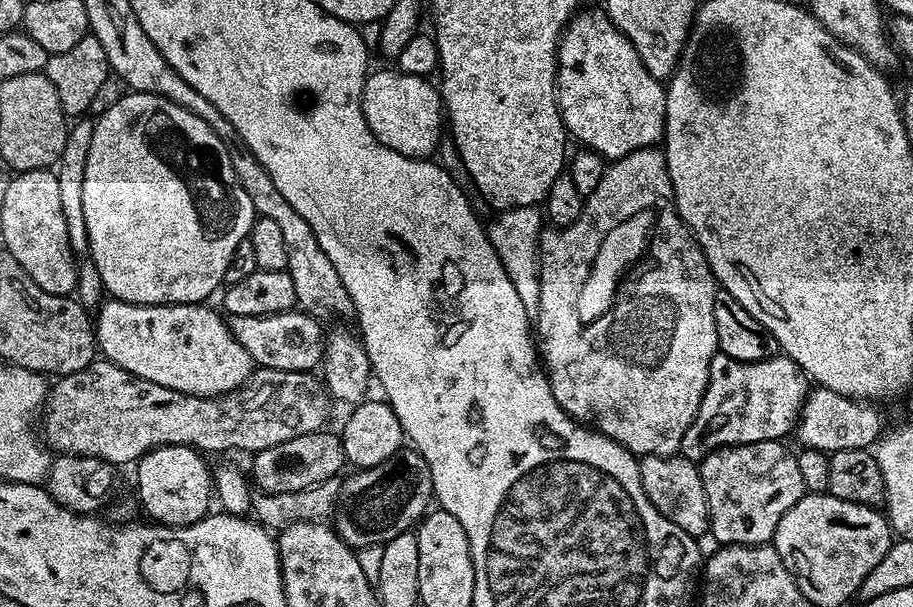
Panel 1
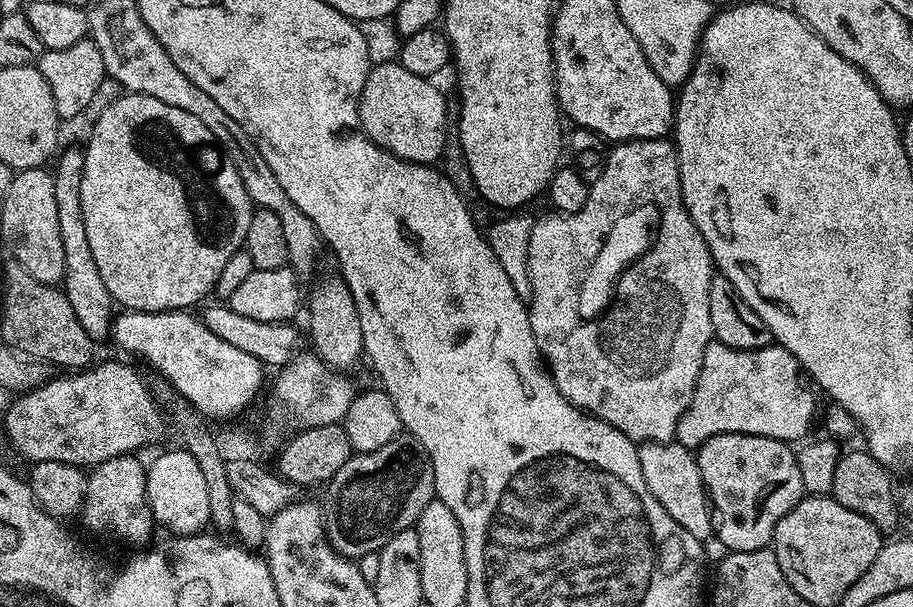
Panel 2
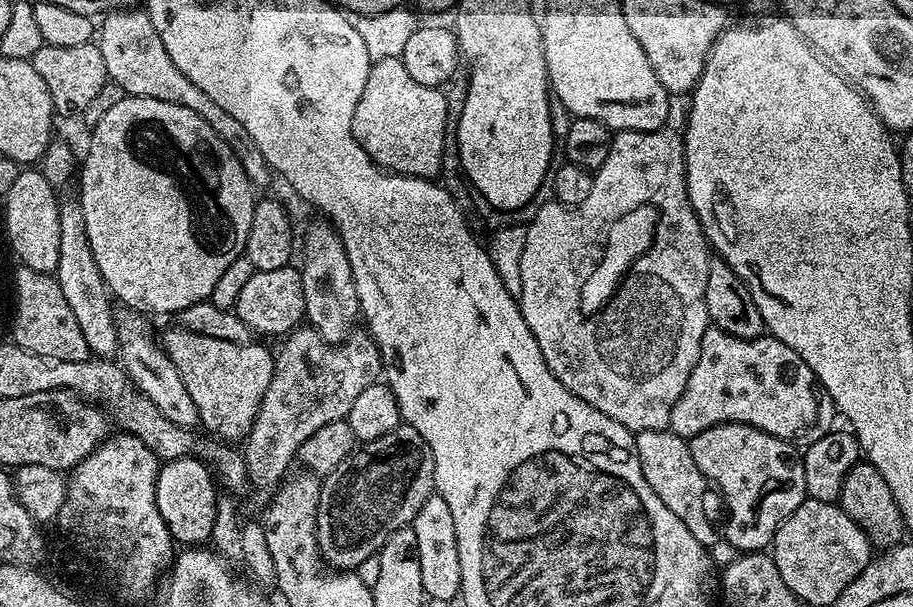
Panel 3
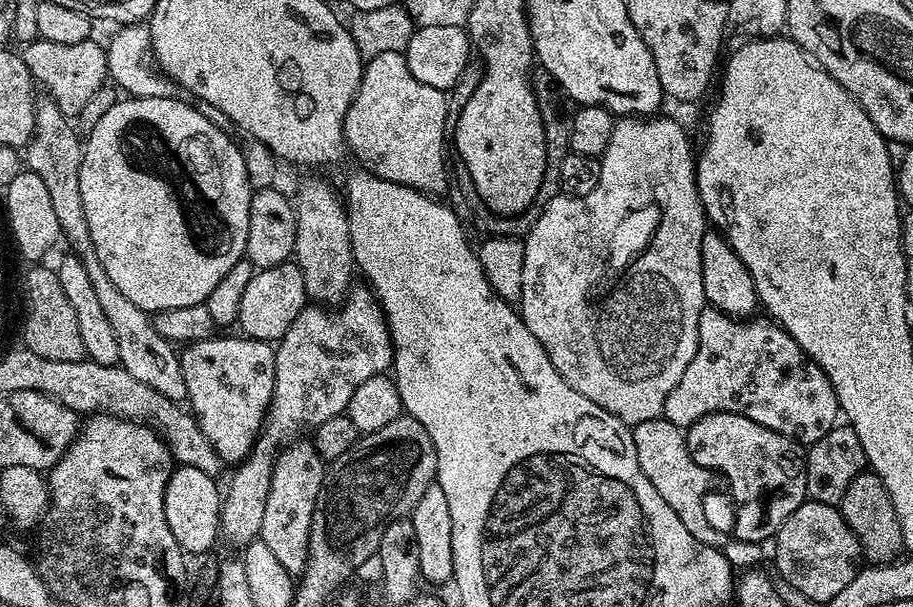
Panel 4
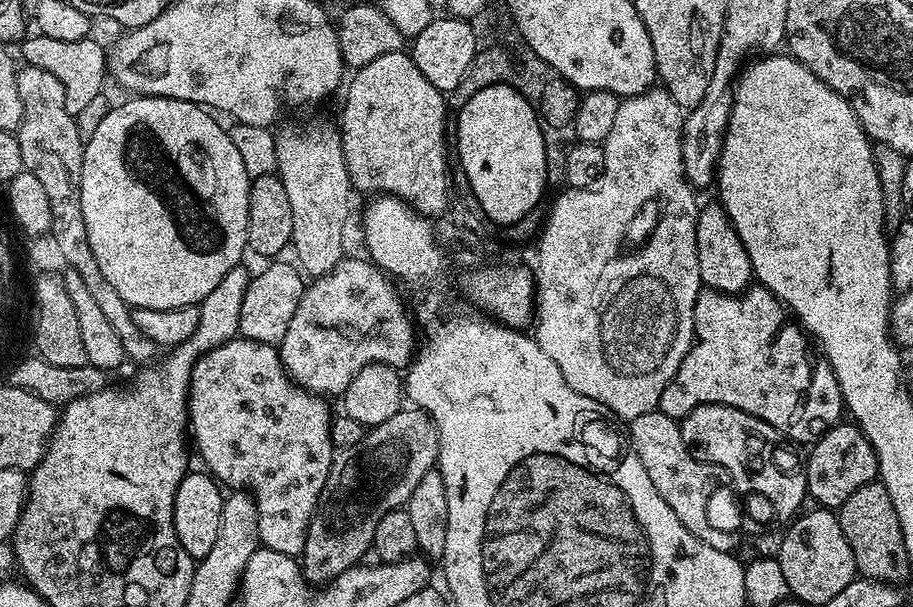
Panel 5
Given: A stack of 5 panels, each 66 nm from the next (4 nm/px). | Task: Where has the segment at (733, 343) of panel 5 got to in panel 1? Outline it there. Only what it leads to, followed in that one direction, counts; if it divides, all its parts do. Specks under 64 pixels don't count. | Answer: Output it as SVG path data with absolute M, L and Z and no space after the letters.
M717 354L710 362L710 378L698 414L694 422L690 422L686 434L682 434L679 455L699 462L715 448L767 440L783 441L784 435L795 429L809 391L807 374L788 356L777 354L762 362L738 362Z

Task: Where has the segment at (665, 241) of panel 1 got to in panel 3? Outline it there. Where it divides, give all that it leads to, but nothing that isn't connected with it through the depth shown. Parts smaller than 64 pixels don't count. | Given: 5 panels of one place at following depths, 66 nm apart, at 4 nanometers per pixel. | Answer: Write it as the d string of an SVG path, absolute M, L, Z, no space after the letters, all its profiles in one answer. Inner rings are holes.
M665 126L649 132L618 132L611 137L608 157L594 172L589 196L580 204L570 205L553 202L542 206L542 210L538 210L538 215L534 217L534 222L526 225L526 246L522 246L522 290L518 297L520 313L522 318L526 318L526 326L530 326L530 334L534 334L534 338L538 342L538 350L542 350L542 358L546 358L546 366L550 366L554 378L558 378L558 382L562 382L562 386L566 386L566 390L570 390L578 398L582 398L582 402L594 406L594 410L606 414L606 418L614 418L614 422L626 426L634 434L646 430L662 430L668 428L670 410L674 410L674 402L678 402L678 398L682 398L682 390L686 390L690 370L694 370L700 357L702 334L706 334L706 330L710 327L708 311L706 310L706 274L708 273L709 259L710 245L708 239L704 237L704 231L694 214L692 203L688 197L683 135L677 129L675 132L672 126ZM642 198L654 198L652 202L664 202L666 216L676 218L678 226L672 226L672 242L664 242L664 258L644 258L644 260L640 260L640 264L628 264L624 268L624 272L620 272L608 300L600 308L578 310L578 300L576 300L578 288L580 288L582 280L588 276L594 260L604 254L608 226L622 212L636 206L638 200L642 200Z

